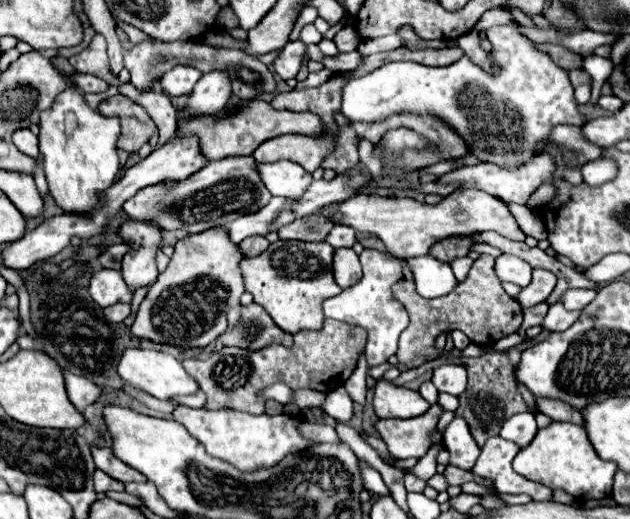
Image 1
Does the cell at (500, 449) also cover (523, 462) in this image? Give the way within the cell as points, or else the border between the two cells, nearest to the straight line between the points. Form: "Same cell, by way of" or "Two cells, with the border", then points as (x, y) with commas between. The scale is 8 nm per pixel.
Two cells, with the border (521, 448), (512, 463), (514, 471), (554, 490)

